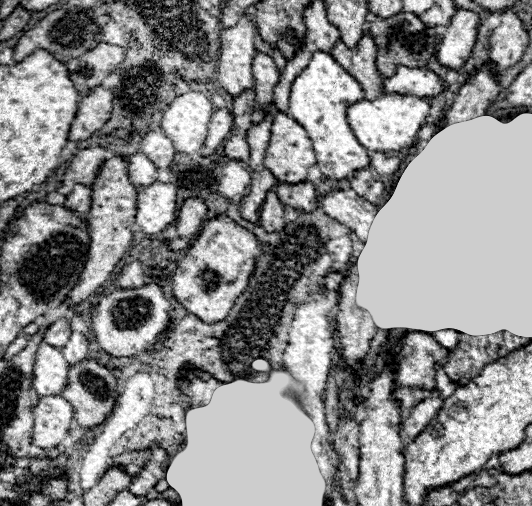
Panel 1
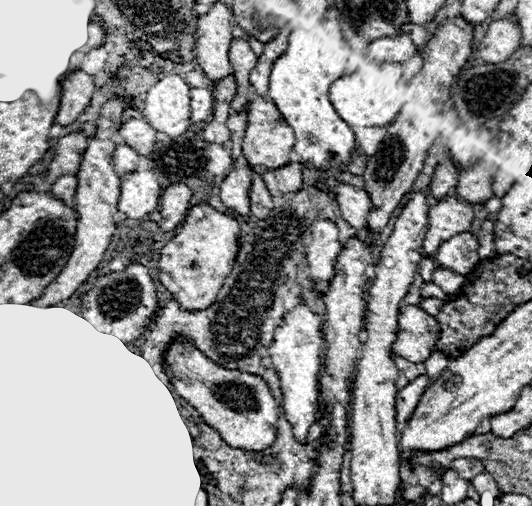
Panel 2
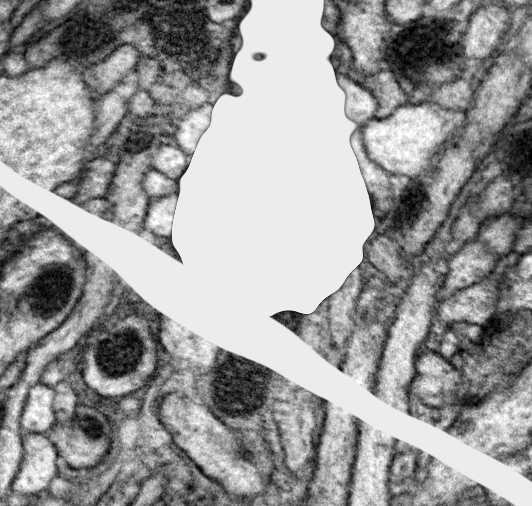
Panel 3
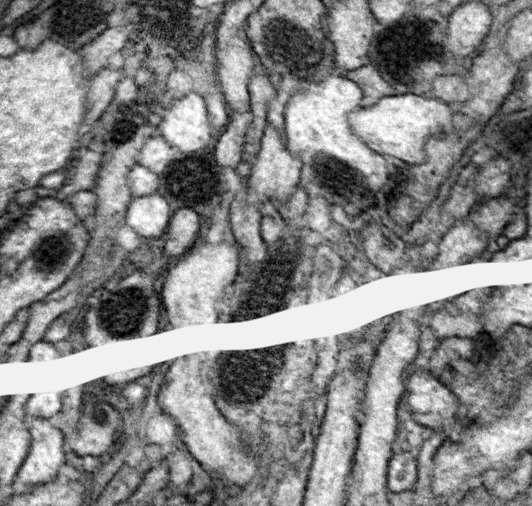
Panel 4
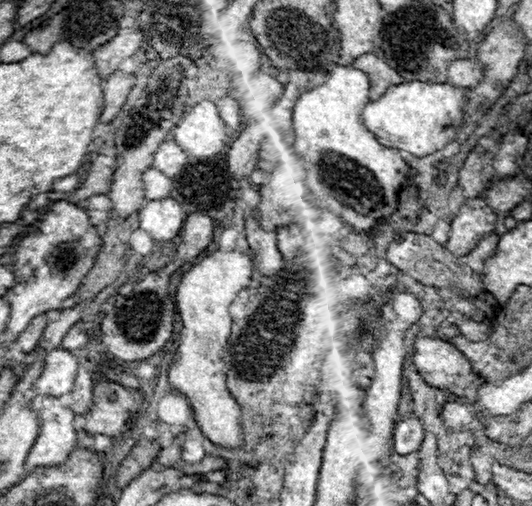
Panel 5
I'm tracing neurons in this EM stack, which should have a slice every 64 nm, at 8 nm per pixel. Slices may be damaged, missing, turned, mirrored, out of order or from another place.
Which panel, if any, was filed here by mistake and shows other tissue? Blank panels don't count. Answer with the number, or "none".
none

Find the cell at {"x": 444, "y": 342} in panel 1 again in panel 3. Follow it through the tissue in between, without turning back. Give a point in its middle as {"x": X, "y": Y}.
{"x": 449, "y": 346}

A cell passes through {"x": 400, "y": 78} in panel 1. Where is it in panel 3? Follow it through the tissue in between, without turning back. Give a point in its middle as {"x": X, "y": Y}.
{"x": 454, "y": 95}

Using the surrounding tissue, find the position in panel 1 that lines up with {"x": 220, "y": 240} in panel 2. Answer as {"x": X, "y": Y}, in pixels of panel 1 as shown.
{"x": 235, "y": 258}

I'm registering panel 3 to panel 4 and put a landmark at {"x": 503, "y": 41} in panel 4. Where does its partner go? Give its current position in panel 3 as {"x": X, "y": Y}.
{"x": 525, "y": 40}

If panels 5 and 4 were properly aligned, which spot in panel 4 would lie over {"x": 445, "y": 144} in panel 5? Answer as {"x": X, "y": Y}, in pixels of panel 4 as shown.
{"x": 439, "y": 157}

